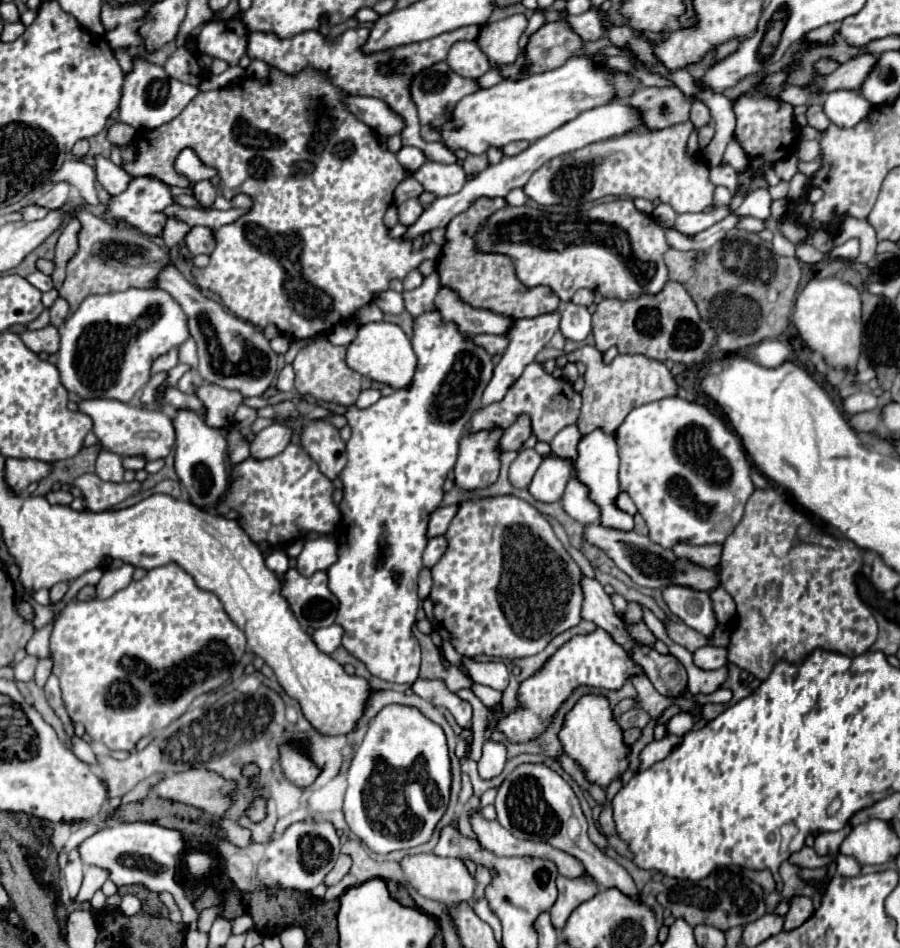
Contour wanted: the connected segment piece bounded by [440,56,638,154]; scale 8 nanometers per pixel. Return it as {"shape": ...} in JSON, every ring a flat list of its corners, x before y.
{"shape":[[574,56,556,70,522,78,518,82,504,80,492,88,464,96,464,100,452,110,452,120,440,128,440,136,450,150,464,148,470,154,484,154,488,148,504,148,514,140,534,142,584,110,608,104,616,96,632,96,636,84,638,80,634,76,610,74,592,64,586,56]]}

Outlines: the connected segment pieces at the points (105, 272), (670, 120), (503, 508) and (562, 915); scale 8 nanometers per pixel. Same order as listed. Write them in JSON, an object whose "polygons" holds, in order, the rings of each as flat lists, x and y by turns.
{"polygons":[[[80,212,78,250,66,264,66,280,58,296,70,304,70,314,82,304,86,296,120,292,128,288,156,288,156,272,168,264,168,250,154,244,148,236,124,226,116,226,90,212]],[[638,88,632,100,624,100,626,104,636,104,640,112,644,112,644,128,670,128,672,124,682,124,690,120,690,102,682,96,678,88]],[[488,496,488,498,480,498,480,500,464,500,464,502,458,504,458,512,452,518,452,522,448,526,448,532,444,536,448,540,448,548,446,548,444,556,438,560,438,564,434,564,430,568,432,570,432,580,434,580,430,598,434,602,434,616,436,616,440,626,444,626,448,632,452,632,452,644,458,650,458,654,472,656,472,658,480,656,480,654,486,654,486,656,504,658,504,660,506,658,516,660,516,658,534,656,534,654,542,652,554,636,562,634,568,628,574,628,582,620,582,616,580,616,582,602,584,602,582,570,574,562,574,558,568,554,564,544,556,538,550,522,534,506,530,506,528,502,524,502,524,500,516,498,516,496]],[[558,876,556,884,558,884,558,900,550,908,550,916,552,916,552,926,556,930,560,930,568,922,568,916,582,902,588,902,592,896,596,896,600,888,590,876,576,878,576,880,568,880,564,876]]]}

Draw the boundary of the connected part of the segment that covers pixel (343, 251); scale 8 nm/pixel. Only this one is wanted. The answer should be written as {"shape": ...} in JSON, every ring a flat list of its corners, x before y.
{"shape":[[270,68,270,76,268,76,268,84,262,84,254,78,244,78,242,82,234,84,234,86,226,86,220,90,208,90,208,92,200,92,186,108,184,112,180,112,180,116,176,116,172,122,162,124,160,128,154,130,146,130,140,132,134,140,134,144,138,146,138,158,130,164,122,164,124,170,128,170,132,176,146,176,152,174,160,180,164,180,170,186,178,186,186,188,190,182,180,176,174,169,174,158,178,156,178,152,188,146,194,148,196,154,200,156,200,160,206,166,216,168,218,178,220,178,220,192,224,198,236,198,238,194,246,194,254,200,252,208,240,216,240,220,226,224,224,228,216,230,216,248,210,254,210,264,206,268,194,268,196,280,200,284,200,288,208,288,212,292,216,292,224,306,236,314,238,318,252,322,256,326,268,326,268,324,276,324,282,334,290,336,292,340,300,340,300,338,310,338,314,334,328,334,328,330,332,330,336,324,344,322,346,318,350,318,358,308,362,308,364,304,372,302,376,294,388,290,388,284,392,278,404,278,410,270,414,270,424,258,438,258,440,256,440,246,430,242,426,248,422,250,412,250,412,242,404,242,400,238,390,238,388,236,388,228,384,226,382,218,388,210,388,206,392,204,392,192,398,186,398,182,402,182,404,178,408,178,408,172,400,166,400,162,396,160,396,156,390,150,382,150,376,132,372,132,372,128,368,128,364,122,360,122,356,116,352,116,342,104,342,90,338,90,334,84,330,84,330,80,316,70,304,70,296,76,288,76,276,68]]}

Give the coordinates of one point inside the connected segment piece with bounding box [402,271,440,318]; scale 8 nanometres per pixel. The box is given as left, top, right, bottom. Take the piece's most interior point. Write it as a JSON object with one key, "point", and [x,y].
{"point":[422,299]}

